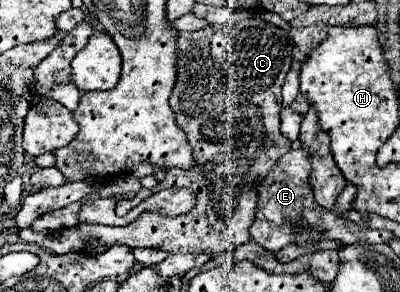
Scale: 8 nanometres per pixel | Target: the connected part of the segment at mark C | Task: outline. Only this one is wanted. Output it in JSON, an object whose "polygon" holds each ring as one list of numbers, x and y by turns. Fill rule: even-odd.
{"polygon":[[244,19,244,21,236,21,236,23,230,23,230,31,234,31,234,39,230,39,230,43,178,43,178,55,176,55,176,69,178,69,178,79,174,83,174,89,172,89,172,95,170,95,170,109,174,111,174,117,178,121,178,127,186,133,186,139,192,147,192,155,194,155,194,161,196,165,192,169,168,169,166,171,166,179,162,183,158,183,152,193,158,193,166,187,188,187,190,191,196,193,196,207,188,213,188,215,180,215,180,217,162,217,162,215,142,215,138,221,134,221,132,225,126,225,126,227,106,227,106,225,94,225,94,223,78,223,76,227,70,227,70,229,58,229,58,231,34,231,30,227,26,229,20,229,18,231,18,237,26,243,36,243,40,247,44,247,46,251,54,253,54,255,66,255,66,253,72,253,72,251,84,251,88,243,94,243,94,241,100,241,102,245,114,245,114,243,122,243,126,247,156,247,156,249,162,249,166,253,208,253,212,257,220,255,220,253,226,253,226,251,234,251,236,247,244,245,250,241,250,225,254,221,254,215,256,215,256,203,258,203,258,193,254,191,256,189,256,181,260,181,272,167,274,163,290,151,290,141,280,133,280,109,282,109,282,85,284,85,284,79,286,79,286,73,290,71,290,65,292,65,292,53,294,53,294,45,292,45,292,39,288,37,288,31,268,23,268,21,262,21,262,19]]}

